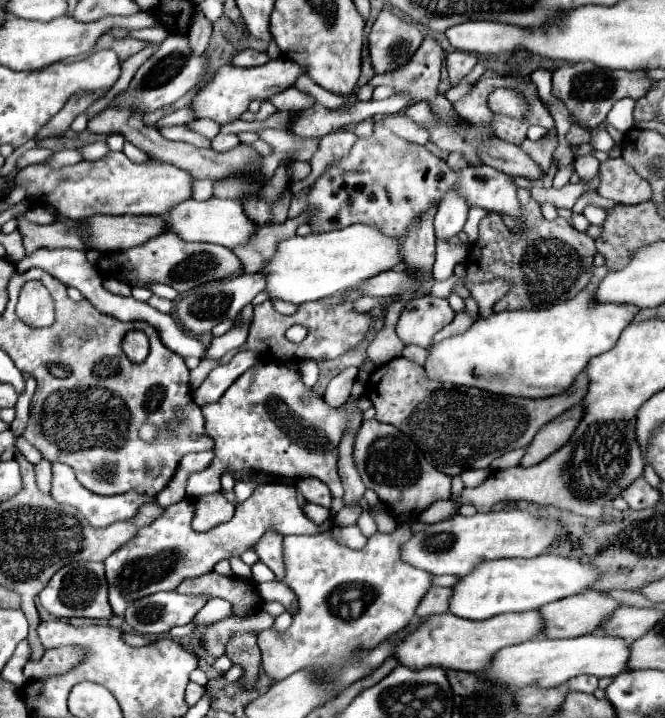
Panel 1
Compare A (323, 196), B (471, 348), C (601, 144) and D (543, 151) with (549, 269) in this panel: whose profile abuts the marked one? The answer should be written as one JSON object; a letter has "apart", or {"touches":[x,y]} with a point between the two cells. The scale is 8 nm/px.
{"A":{"touches":[523,215]},"B":{"touches":[548,305]},"C":"apart","D":"apart"}

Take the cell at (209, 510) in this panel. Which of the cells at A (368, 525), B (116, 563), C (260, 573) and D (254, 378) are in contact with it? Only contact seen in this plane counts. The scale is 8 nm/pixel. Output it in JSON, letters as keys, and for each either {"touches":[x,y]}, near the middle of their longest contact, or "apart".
{"A":"apart","B":{"touches":[213,527]},"C":"apart","D":{"touches":[205,494]}}

